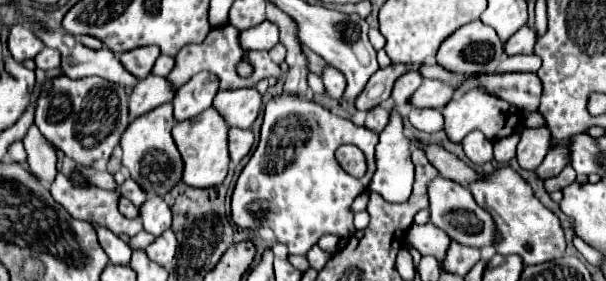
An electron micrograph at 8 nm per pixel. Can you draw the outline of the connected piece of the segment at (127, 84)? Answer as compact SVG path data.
M34 29L34 33L44 41L46 47L60 51L60 69L66 77L82 79L86 75L98 75L110 83L122 85L128 91L138 83L138 79L120 65L120 61L114 57L110 49L92 51L84 47L80 41L76 41L72 35L60 31Z

